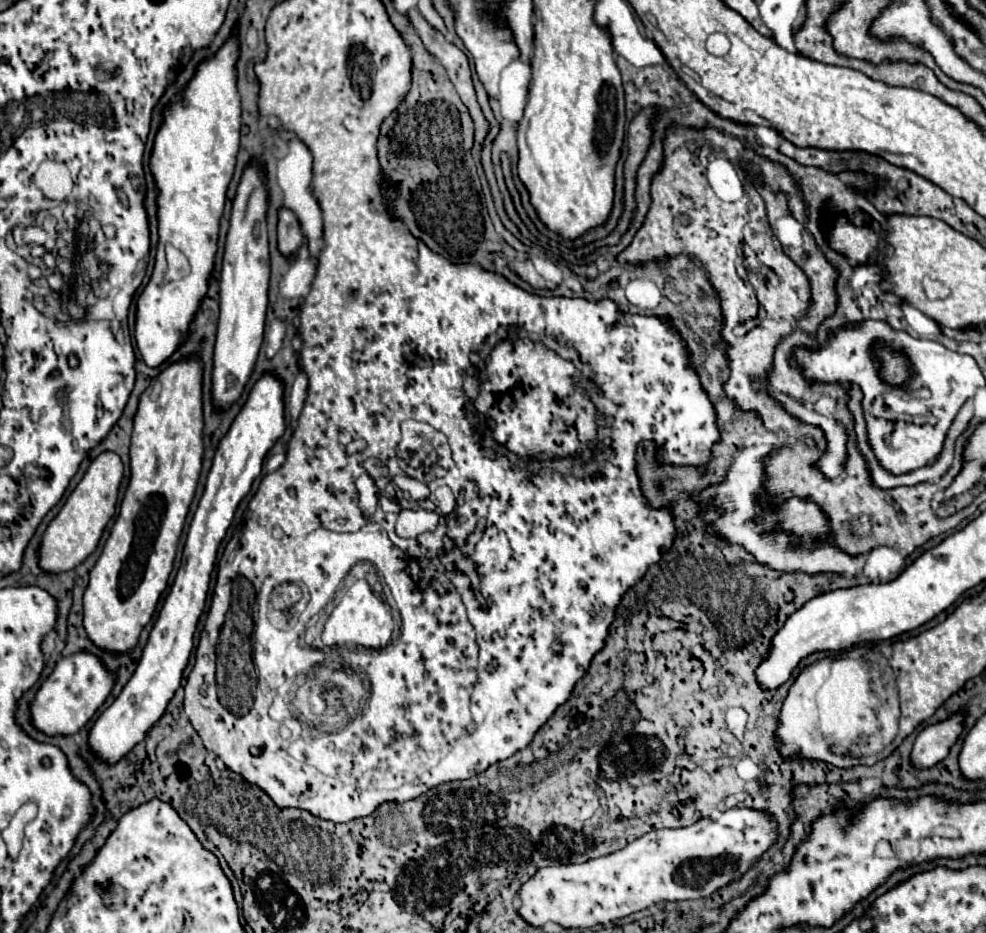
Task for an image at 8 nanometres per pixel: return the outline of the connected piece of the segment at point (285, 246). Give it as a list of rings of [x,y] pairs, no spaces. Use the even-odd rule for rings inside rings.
[[[288,208],[280,210],[280,220],[278,220],[278,250],[288,256],[288,254],[296,254],[298,248],[304,244],[302,232],[300,232],[300,222],[296,218],[296,214]]]

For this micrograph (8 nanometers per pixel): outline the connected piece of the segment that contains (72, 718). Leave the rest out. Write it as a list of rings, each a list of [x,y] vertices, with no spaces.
[[[78,652],[60,658],[52,674],[42,682],[42,686],[36,692],[36,698],[30,704],[32,726],[44,732],[46,736],[76,734],[104,704],[112,686],[114,686],[114,672],[108,672],[96,656],[88,652]]]

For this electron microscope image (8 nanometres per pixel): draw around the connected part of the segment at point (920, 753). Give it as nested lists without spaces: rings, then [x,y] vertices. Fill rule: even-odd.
[[[950,716],[950,720],[942,720],[942,724],[926,726],[916,736],[912,764],[918,768],[932,768],[940,760],[944,760],[962,730],[962,716]]]

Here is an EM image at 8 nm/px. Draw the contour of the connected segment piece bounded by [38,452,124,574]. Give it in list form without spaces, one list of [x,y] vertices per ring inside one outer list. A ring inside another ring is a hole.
[[[102,452],[92,460],[84,478],[78,482],[74,492],[68,496],[66,504],[58,516],[48,524],[40,548],[38,548],[38,566],[48,574],[60,574],[76,568],[84,562],[98,546],[100,536],[108,520],[114,516],[118,502],[118,486],[122,480],[122,460],[114,452]]]

